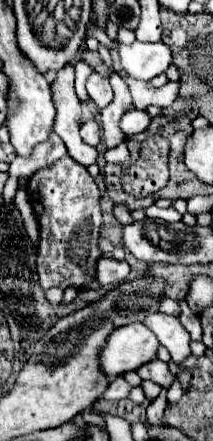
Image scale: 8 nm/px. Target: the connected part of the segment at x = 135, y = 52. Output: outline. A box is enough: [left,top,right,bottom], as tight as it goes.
[89,19,171,81]

